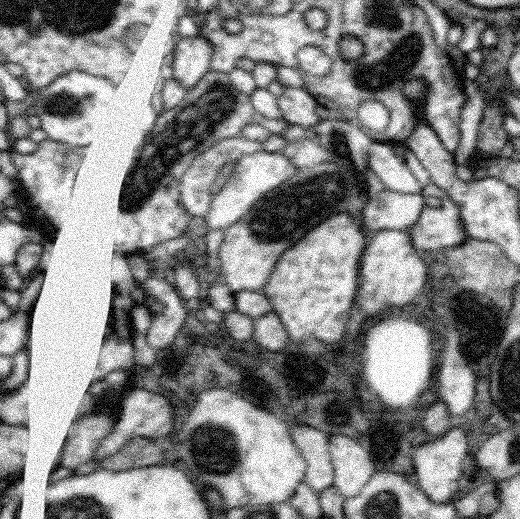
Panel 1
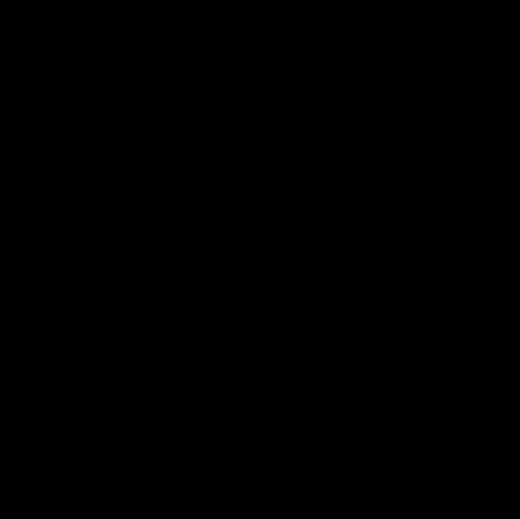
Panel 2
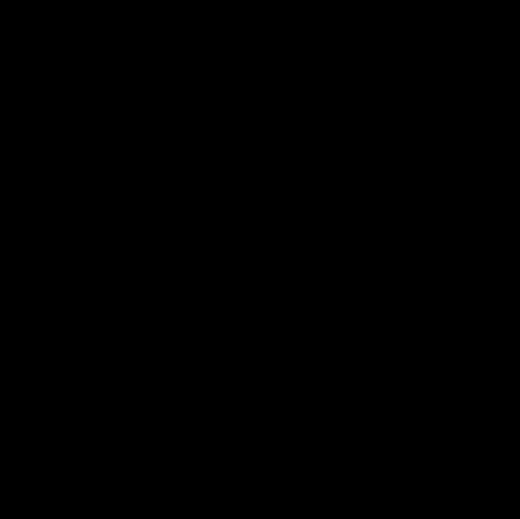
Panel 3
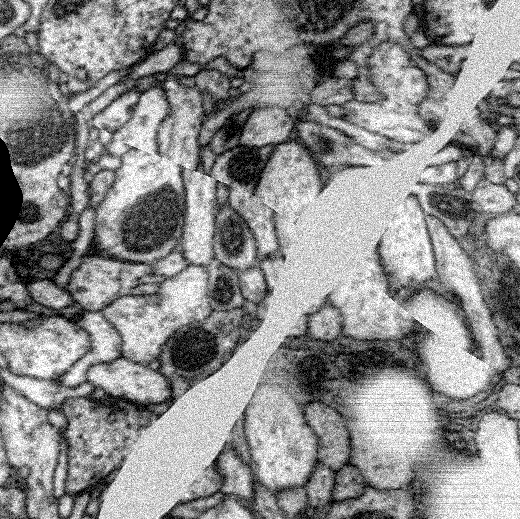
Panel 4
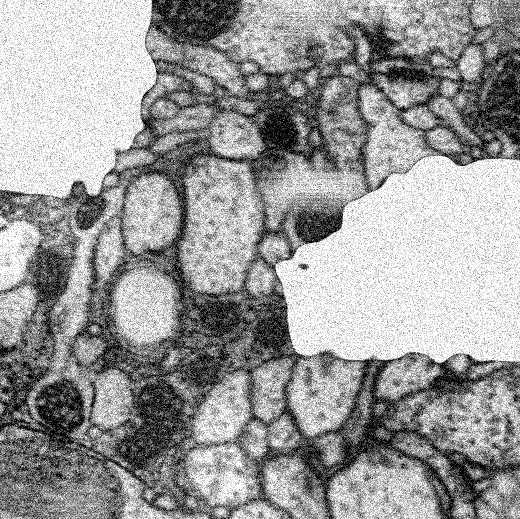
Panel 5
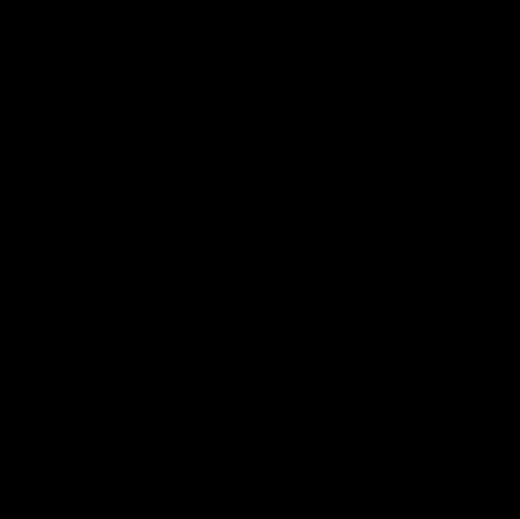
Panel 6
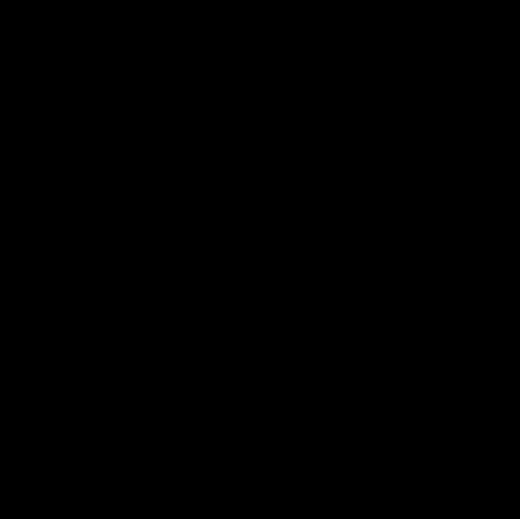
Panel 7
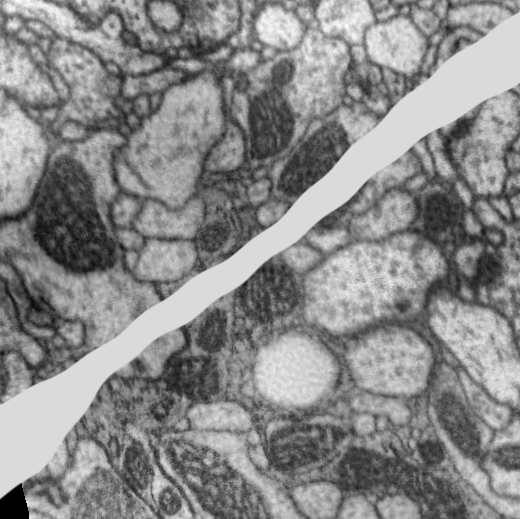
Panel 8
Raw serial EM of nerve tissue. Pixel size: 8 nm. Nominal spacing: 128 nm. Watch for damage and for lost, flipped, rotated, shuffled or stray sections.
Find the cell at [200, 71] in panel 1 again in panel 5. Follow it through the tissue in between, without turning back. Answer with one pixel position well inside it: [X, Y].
[343, 134]

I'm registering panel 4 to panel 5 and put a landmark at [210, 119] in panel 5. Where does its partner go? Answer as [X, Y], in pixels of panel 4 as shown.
[298, 101]

